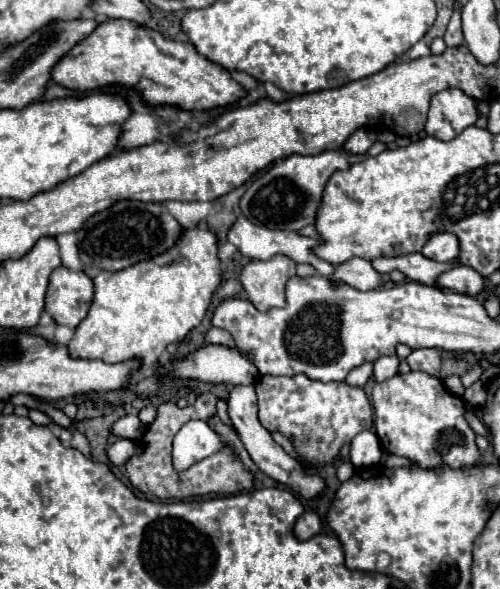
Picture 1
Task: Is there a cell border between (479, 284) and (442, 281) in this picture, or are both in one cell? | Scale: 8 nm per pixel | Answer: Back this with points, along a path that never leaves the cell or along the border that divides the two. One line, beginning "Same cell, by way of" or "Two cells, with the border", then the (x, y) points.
Same cell, by way of (460, 275)

